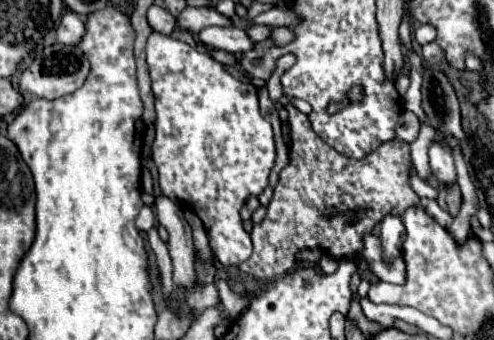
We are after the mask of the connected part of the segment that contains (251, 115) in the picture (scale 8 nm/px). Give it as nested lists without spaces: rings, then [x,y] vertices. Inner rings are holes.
[[[151,32],[147,40],[147,64],[157,110],[153,162],[159,170],[161,192],[167,198],[189,202],[193,212],[205,224],[209,246],[213,248],[215,258],[225,266],[235,266],[251,256],[251,238],[243,230],[239,212],[251,196],[259,196],[265,190],[269,172],[277,158],[271,124],[259,114],[257,88],[233,78],[229,72],[225,72],[221,62],[213,60],[209,54],[201,54],[189,44],[159,32]]]

